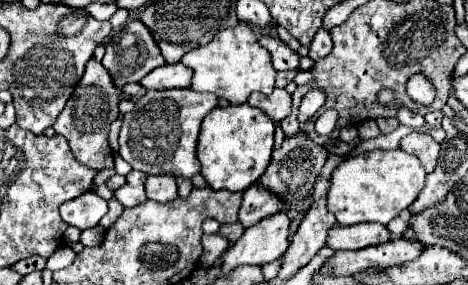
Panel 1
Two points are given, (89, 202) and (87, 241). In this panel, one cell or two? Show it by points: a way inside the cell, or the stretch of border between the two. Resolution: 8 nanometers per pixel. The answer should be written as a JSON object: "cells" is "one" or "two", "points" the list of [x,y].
{"cells":"two","points":[[82,232],[84,232],[86,229],[96,228],[96,225],[100,224]]}

